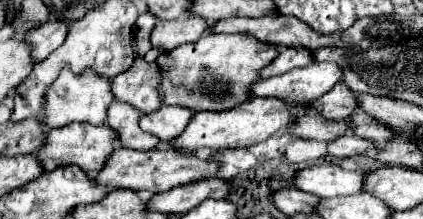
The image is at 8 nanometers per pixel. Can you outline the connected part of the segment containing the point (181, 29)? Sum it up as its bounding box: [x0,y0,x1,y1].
[150,17,210,51]

